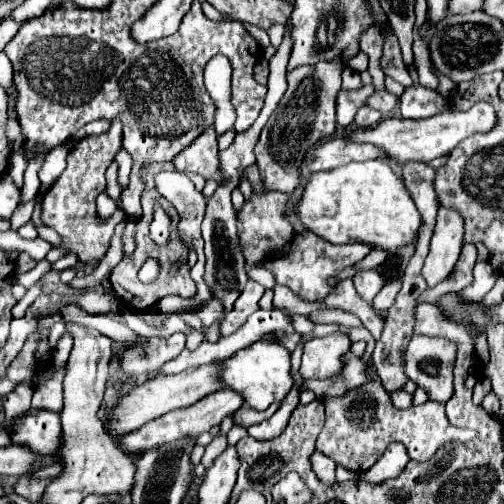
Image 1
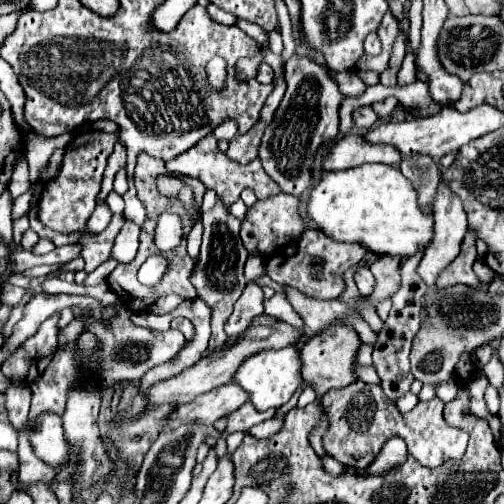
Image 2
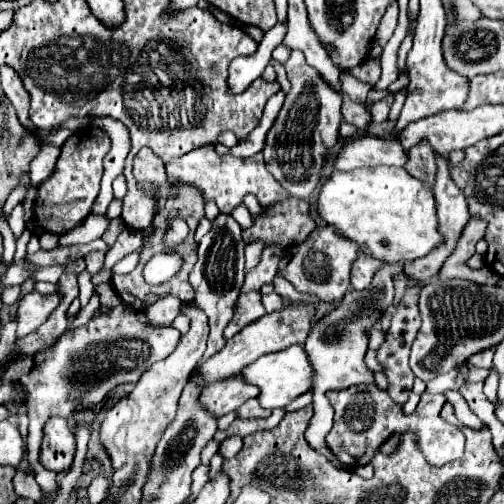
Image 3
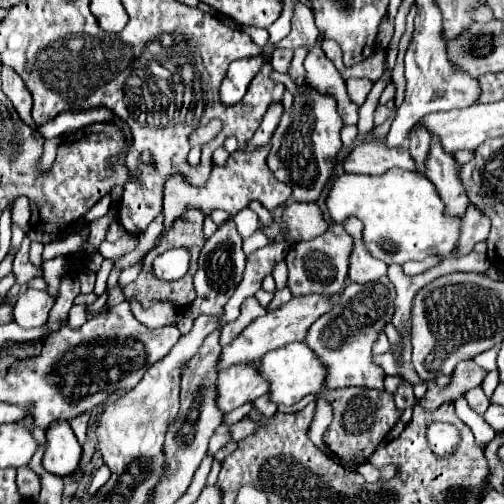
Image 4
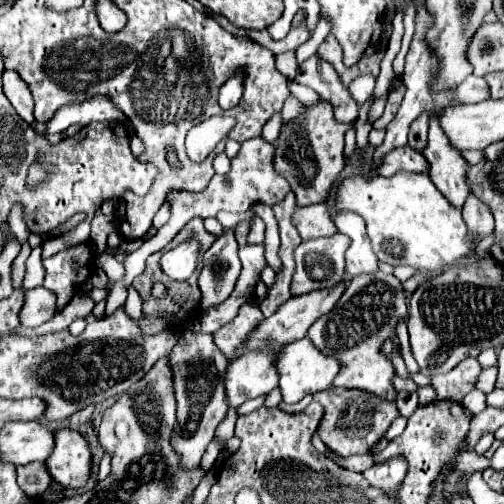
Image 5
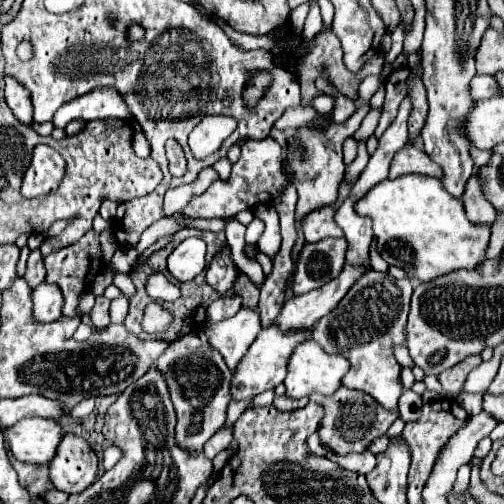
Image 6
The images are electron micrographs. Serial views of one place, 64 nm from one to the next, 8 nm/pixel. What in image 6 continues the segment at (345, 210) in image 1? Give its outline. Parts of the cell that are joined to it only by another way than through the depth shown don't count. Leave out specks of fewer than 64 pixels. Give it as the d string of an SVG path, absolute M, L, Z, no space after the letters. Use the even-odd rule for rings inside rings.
M412 174L384 180L368 196L358 200L356 212L374 220L374 234L382 258L418 282L428 282L456 270L476 270L486 260L490 226L472 224L466 218L462 200L454 198L438 178Z

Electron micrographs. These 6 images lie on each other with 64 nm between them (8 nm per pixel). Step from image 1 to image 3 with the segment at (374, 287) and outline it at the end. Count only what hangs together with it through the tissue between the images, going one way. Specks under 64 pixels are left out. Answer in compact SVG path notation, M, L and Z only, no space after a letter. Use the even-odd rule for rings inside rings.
M362 252L358 254L356 262L352 264L352 274L350 274L350 282L352 288L356 290L364 290L370 286L372 278L376 276L376 272L382 268L382 262L372 258L372 256L364 256Z

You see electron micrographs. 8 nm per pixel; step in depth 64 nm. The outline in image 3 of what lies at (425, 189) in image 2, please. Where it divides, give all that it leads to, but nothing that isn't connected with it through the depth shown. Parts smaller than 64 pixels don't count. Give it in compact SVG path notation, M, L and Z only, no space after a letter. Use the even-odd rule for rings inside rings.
M424 140L424 142L418 142L414 148L408 150L408 164L406 164L404 168L406 168L414 178L422 180L424 184L430 184L430 188L432 188L432 180L434 180L434 176L436 176L436 162L434 162L434 152L432 152L432 148L428 146L426 140Z

